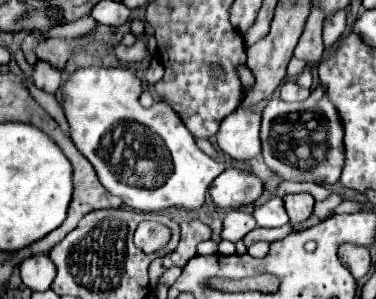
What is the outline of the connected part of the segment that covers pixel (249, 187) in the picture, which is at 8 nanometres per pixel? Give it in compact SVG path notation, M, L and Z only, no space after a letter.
M238 168L224 170L210 184L210 196L214 204L220 208L238 208L242 204L252 204L262 196L262 192L264 192L262 180Z

